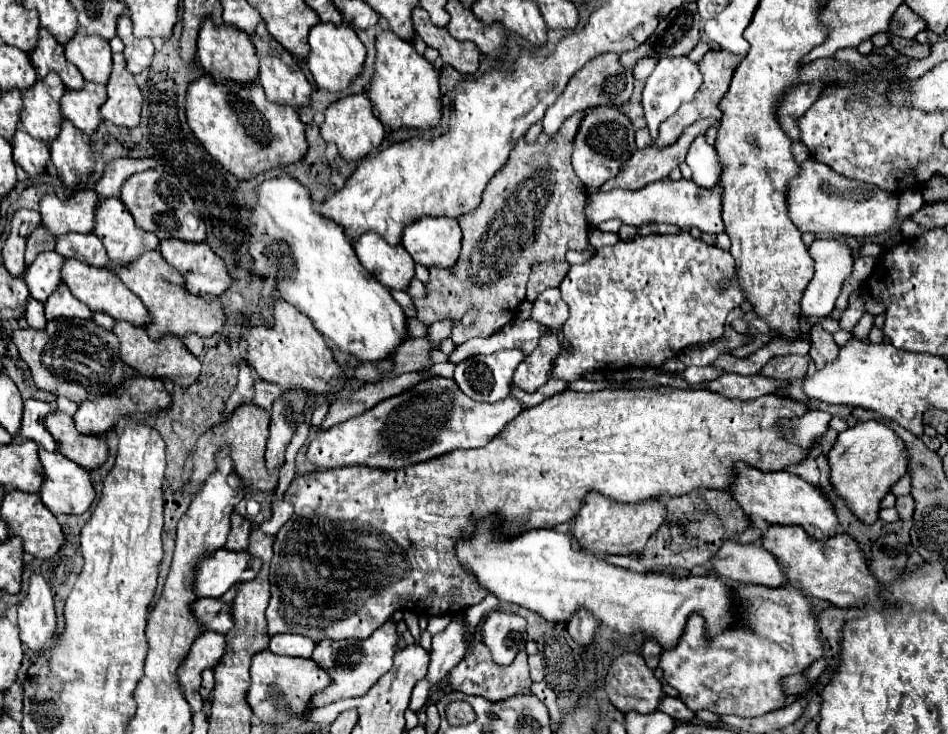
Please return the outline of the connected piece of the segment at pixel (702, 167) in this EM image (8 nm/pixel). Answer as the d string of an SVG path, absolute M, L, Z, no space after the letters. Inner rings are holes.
M700 135L692 141L688 157L688 167L692 169L692 181L704 189L712 189L718 181L716 173L720 173L720 167L716 165L716 151L712 145L706 143L706 139Z

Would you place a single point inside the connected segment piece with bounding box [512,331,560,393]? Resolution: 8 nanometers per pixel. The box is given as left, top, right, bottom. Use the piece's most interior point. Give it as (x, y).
(533, 371)

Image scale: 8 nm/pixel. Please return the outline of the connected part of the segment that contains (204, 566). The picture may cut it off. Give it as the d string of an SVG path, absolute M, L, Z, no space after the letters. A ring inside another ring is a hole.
M218 549L208 557L202 557L196 565L194 575L194 595L202 597L222 597L234 583L252 579L260 571L260 561L248 557L246 551L226 551Z

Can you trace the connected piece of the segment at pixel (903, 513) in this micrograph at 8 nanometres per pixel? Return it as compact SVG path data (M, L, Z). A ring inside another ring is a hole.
M910 495L906 497L896 497L896 511L900 513L900 519L910 519L914 513L914 501Z

